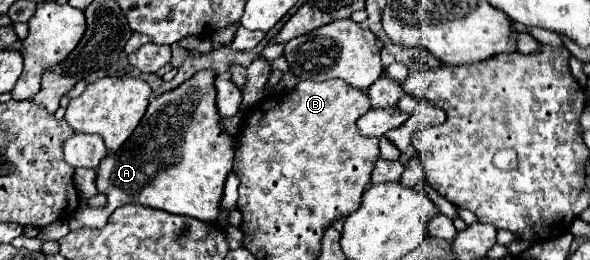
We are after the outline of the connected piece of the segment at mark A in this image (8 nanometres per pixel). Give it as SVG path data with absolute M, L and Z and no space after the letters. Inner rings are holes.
M198 72L182 86L166 92L150 102L144 118L140 120L134 134L126 140L126 144L118 150L108 154L98 170L96 170L96 188L100 194L106 196L106 206L100 208L78 208L70 216L70 230L78 228L102 228L108 216L124 206L124 204L142 204L148 208L164 210L170 214L192 216L202 222L216 222L218 204L222 198L226 176L232 172L232 158L234 158L234 142L232 136L220 130L220 116L216 112L216 90L214 90L214 74L212 72Z

